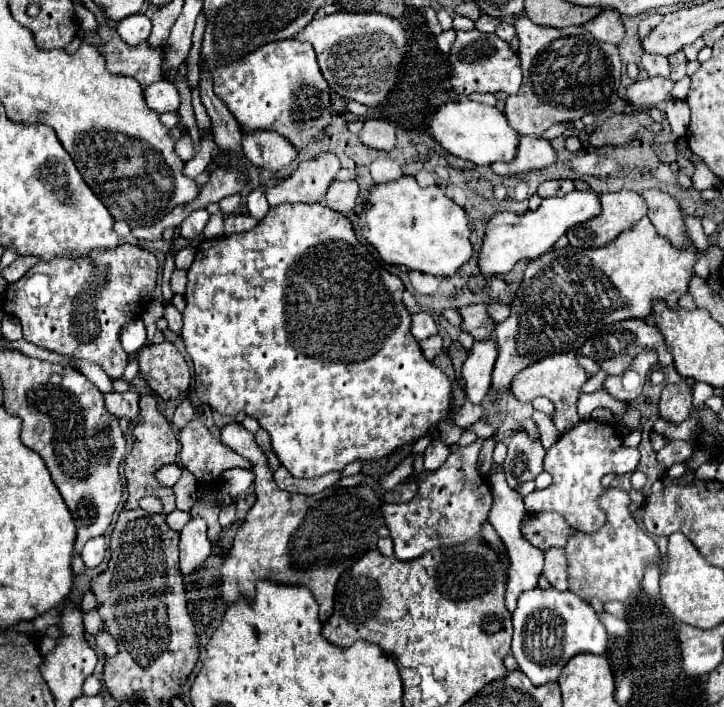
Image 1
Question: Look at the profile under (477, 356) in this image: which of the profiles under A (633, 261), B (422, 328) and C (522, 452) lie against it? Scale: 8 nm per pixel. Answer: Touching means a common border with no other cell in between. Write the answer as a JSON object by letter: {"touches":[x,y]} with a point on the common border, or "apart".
{"A":{"touches":[495,360]},"B":"apart","C":"apart"}

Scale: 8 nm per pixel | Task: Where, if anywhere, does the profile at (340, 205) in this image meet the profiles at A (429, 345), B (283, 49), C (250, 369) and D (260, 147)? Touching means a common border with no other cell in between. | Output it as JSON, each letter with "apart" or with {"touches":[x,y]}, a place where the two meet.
{"A":"apart","B":"apart","C":{"touches":[332,208]},"D":"apart"}

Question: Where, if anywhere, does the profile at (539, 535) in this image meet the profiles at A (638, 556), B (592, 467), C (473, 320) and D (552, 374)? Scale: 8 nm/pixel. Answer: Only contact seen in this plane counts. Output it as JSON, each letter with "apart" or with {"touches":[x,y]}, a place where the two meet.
{"A":{"touches":[568,538]},"B":{"touches":[559,514]},"C":"apart","D":"apart"}

